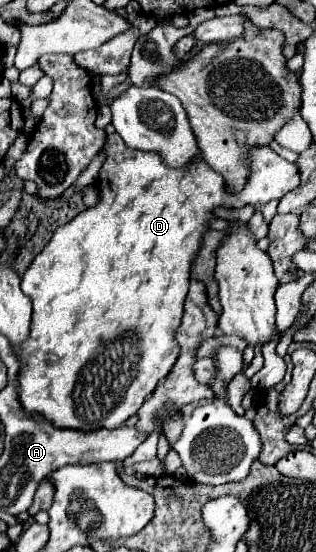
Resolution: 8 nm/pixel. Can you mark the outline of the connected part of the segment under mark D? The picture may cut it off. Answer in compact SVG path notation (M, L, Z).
M112 133L106 137L102 153L104 153L104 163L100 167L98 181L96 181L98 203L94 207L80 211L72 221L58 227L54 231L52 239L40 251L40 255L36 255L32 259L30 267L26 269L26 273L22 277L24 295L28 295L32 299L32 329L30 329L28 341L22 343L22 347L18 347L18 351L16 351L16 355L22 363L22 371L20 371L20 403L22 403L22 407L26 411L42 413L56 427L70 427L70 429L82 429L82 431L92 431L98 427L108 427L108 429L120 427L128 417L132 417L142 407L142 403L146 401L146 397L150 397L150 393L154 391L158 381L162 381L170 373L170 367L174 367L174 363L178 359L178 343L174 341L174 335L178 331L178 323L182 323L182 307L184 307L186 291L190 285L192 261L194 261L198 249L202 247L204 233L210 229L208 223L212 219L216 219L214 209L218 209L218 207L234 209L234 207L244 207L244 205L260 207L272 199L282 199L286 193L290 193L300 183L298 167L294 167L294 163L276 155L270 147L252 147L248 151L248 155L246 155L248 179L246 179L246 187L242 191L230 191L226 187L224 177L220 173L216 173L208 163L204 163L202 155L196 155L186 167L180 167L180 169L166 167L166 163L162 163L162 157L158 157L158 153L148 153L148 151L142 153L138 149L130 149L122 143L122 139L118 139L118 133Z

